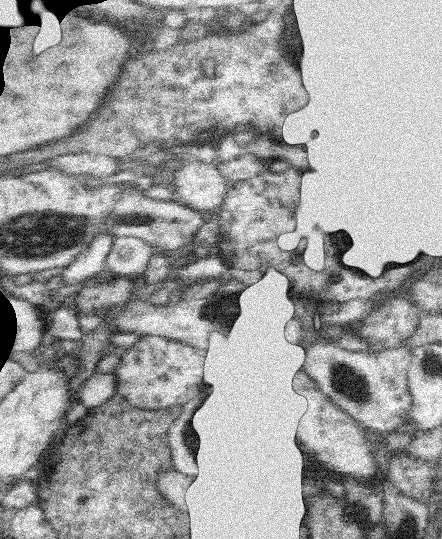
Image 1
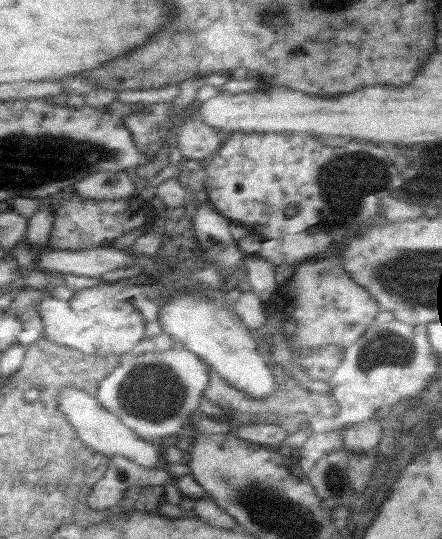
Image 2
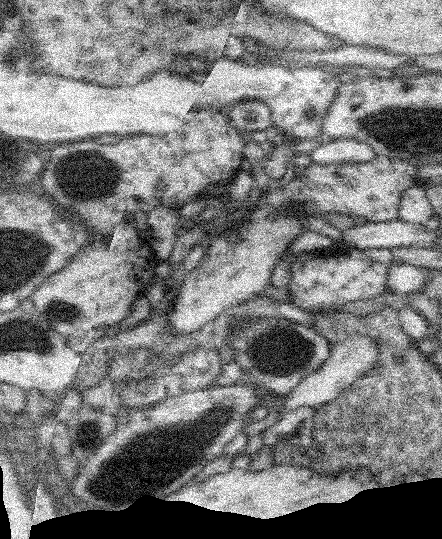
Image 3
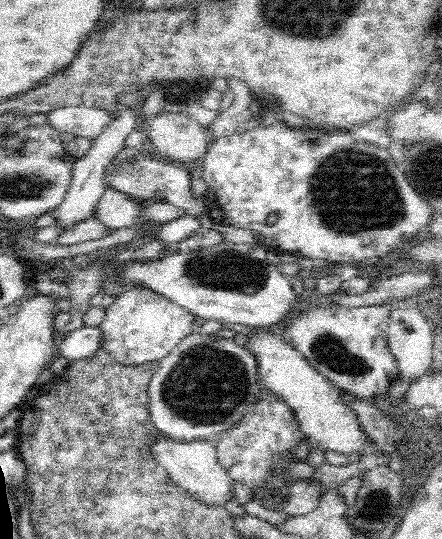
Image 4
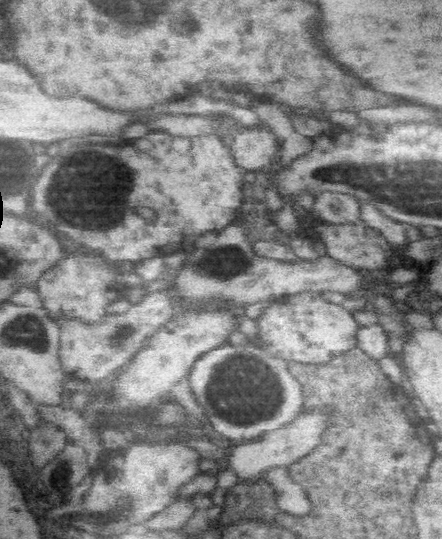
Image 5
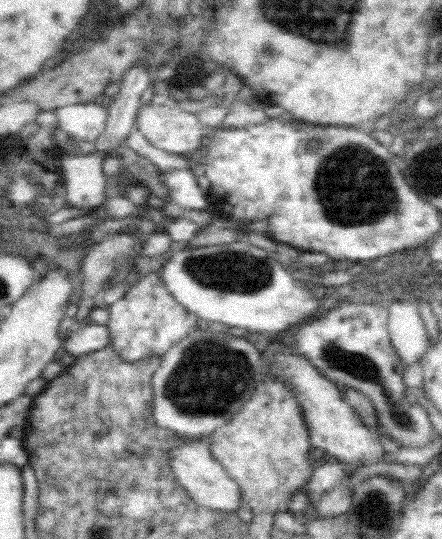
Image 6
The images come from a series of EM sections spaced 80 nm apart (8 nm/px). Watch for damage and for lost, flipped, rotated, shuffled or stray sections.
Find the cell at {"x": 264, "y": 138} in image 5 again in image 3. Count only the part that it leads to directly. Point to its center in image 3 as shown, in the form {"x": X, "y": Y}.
{"x": 251, "y": 117}

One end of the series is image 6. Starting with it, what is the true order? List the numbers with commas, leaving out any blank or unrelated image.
6, 4, 1, 5, 2, 3

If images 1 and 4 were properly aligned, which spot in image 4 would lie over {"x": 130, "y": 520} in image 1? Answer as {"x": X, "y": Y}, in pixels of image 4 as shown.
{"x": 104, "y": 477}

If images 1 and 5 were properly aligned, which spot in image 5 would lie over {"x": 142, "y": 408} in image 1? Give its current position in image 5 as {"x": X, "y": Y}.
{"x": 322, "y": 361}

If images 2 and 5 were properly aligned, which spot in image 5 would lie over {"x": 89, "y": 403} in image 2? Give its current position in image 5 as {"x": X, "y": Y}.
{"x": 313, "y": 411}

